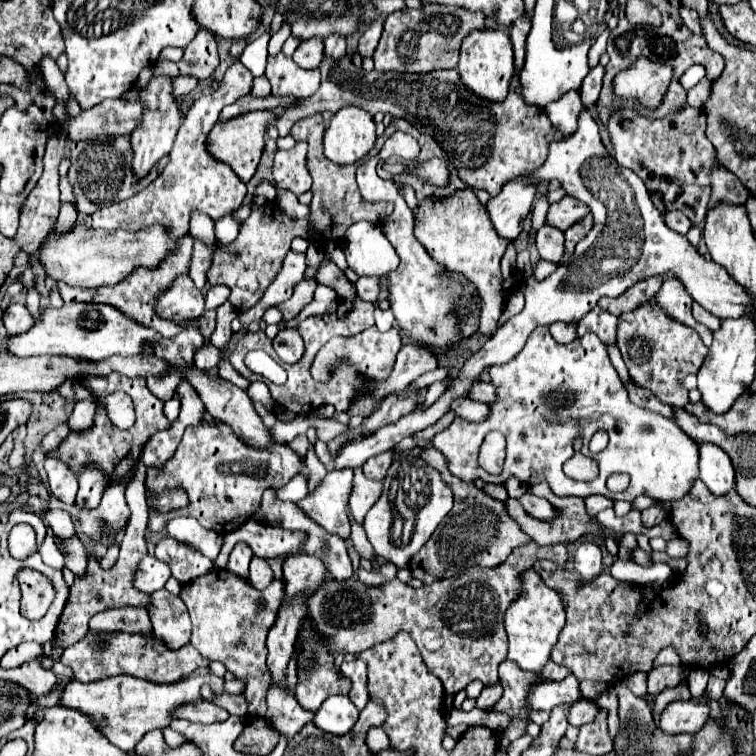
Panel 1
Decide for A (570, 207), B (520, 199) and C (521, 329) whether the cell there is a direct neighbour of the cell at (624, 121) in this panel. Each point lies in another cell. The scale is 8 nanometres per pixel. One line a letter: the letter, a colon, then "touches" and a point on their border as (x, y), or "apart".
A: apart
B: apart
C: touches (633, 172)

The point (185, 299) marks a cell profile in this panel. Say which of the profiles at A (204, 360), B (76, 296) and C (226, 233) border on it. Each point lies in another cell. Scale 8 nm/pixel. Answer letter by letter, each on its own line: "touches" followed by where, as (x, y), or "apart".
A: apart
B: touches (159, 295)
C: apart

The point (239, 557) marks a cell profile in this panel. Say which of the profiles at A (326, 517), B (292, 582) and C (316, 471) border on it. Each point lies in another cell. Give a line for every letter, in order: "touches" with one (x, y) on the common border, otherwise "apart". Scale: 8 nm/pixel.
A: apart
B: apart
C: apart

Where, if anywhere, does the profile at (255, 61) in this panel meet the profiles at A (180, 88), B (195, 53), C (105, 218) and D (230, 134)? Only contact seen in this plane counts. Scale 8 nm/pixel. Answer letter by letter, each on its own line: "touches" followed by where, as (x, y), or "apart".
A: apart
B: apart
C: touches (246, 67)
D: apart

